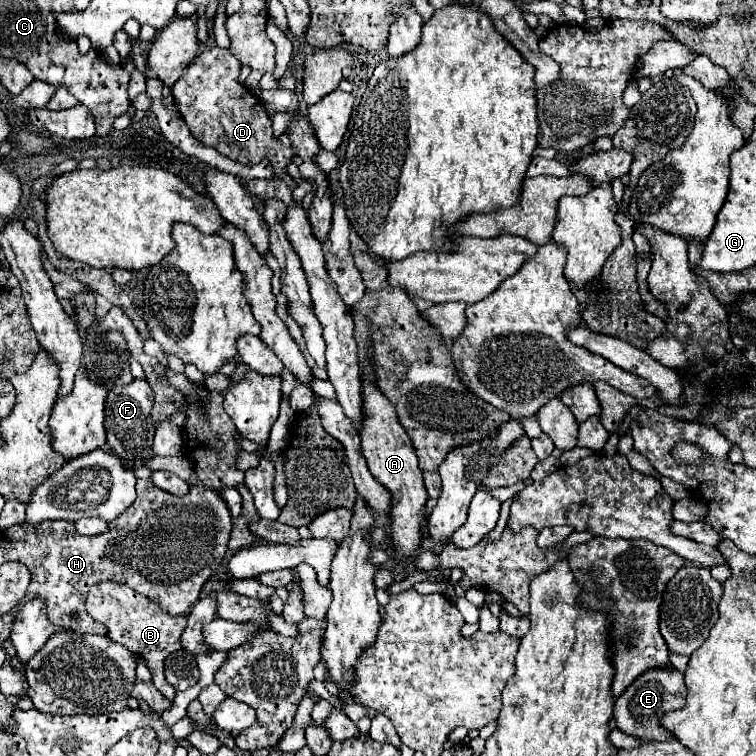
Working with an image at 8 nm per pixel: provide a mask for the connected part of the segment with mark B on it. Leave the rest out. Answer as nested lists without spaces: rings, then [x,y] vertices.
[[[105,581],[105,583],[97,583],[95,587],[89,589],[87,601],[85,601],[87,613],[95,619],[101,621],[109,633],[107,637],[113,639],[115,643],[125,645],[129,651],[133,651],[135,655],[143,657],[153,673],[153,683],[157,687],[157,691],[173,703],[175,699],[175,689],[165,681],[163,675],[163,659],[181,649],[181,633],[187,627],[187,617],[169,617],[165,611],[157,609],[157,605],[149,603],[147,597],[141,597],[139,593],[133,593],[133,589],[125,587],[125,585],[117,585],[115,581]]]

